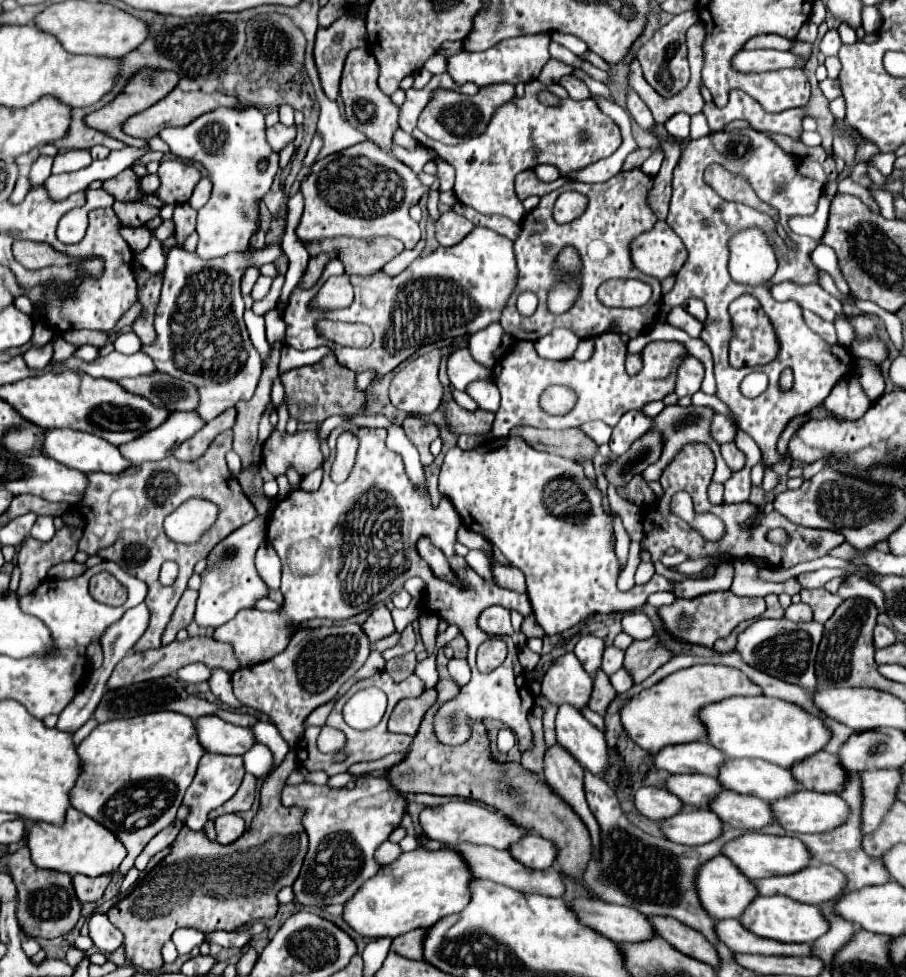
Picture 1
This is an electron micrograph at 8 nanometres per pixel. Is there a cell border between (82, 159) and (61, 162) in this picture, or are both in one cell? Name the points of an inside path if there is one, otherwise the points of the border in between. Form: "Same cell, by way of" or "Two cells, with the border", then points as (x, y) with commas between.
Same cell, by way of (72, 161)

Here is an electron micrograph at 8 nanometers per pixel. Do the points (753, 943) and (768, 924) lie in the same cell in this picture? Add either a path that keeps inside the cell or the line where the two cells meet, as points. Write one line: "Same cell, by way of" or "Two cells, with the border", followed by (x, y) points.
Two cells, with the border (740, 919), (741, 923), (751, 933), (755, 933), (759, 937), (766, 937), (775, 941), (782, 941), (783, 943), (813, 943)

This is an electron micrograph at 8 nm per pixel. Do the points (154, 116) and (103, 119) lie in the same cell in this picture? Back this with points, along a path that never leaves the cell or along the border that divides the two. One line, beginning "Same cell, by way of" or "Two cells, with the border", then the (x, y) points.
Two cells, with the border (141, 142), (139, 138), (127, 135), (123, 131), (123, 125), (137, 113), (142, 113), (149, 109), (149, 107), (156, 105), (177, 87)

